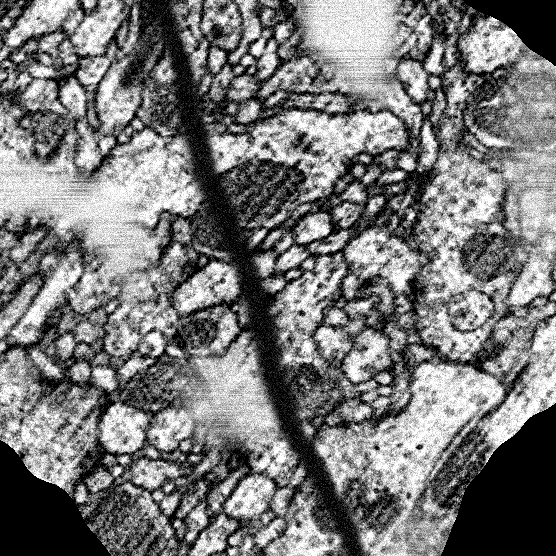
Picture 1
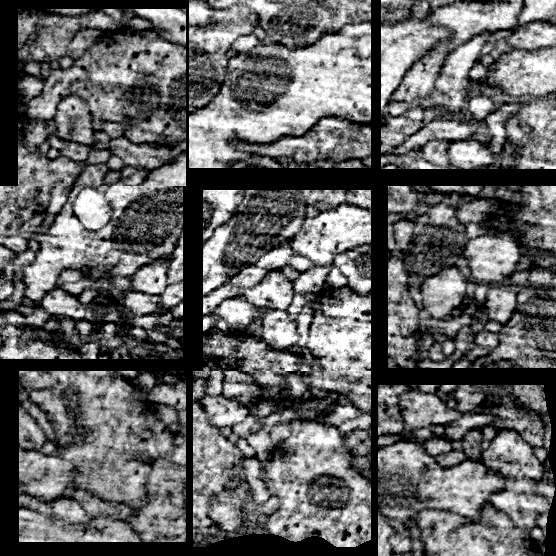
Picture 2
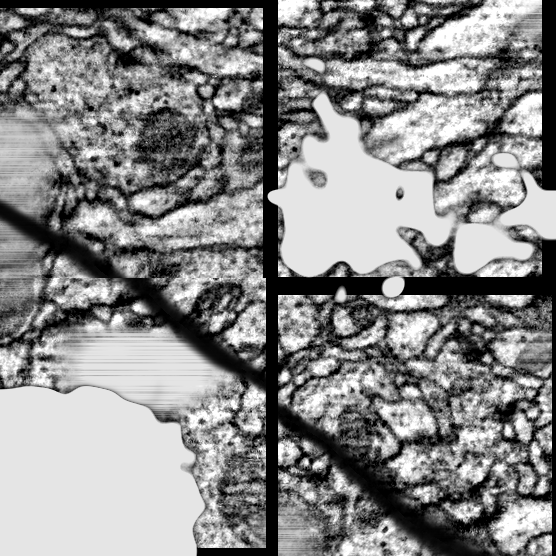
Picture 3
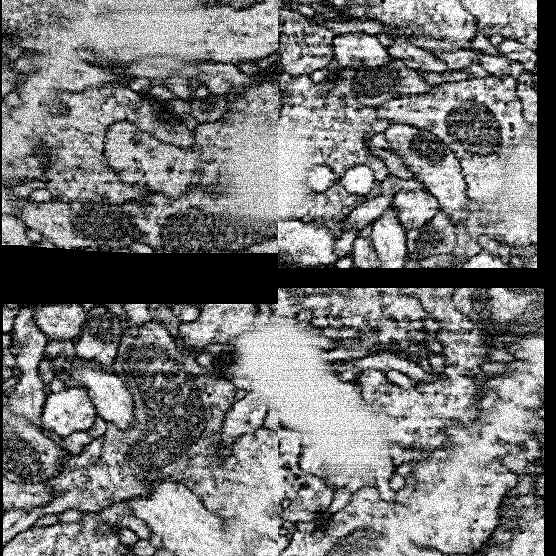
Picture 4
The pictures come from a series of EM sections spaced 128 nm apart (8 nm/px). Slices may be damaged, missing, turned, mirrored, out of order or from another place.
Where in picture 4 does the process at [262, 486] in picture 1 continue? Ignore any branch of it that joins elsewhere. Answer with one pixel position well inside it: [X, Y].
[415, 145]

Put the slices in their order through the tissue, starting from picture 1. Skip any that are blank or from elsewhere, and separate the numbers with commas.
1, 2, 3, 4

